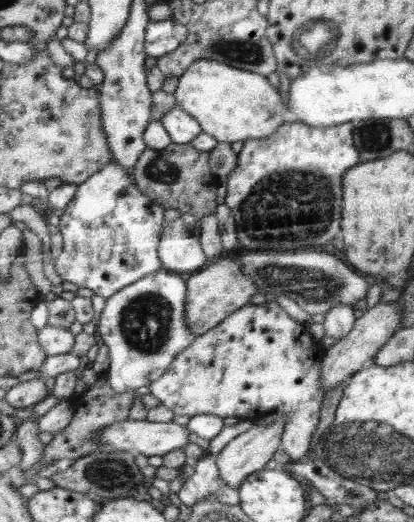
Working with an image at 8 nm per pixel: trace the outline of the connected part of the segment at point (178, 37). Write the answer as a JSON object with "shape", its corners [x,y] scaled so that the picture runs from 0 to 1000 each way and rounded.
{"shape":[[[413,36],[360,44],[348,71],[348,96],[357,107],[394,109],[432,92],[457,69],[457,54]]]}

